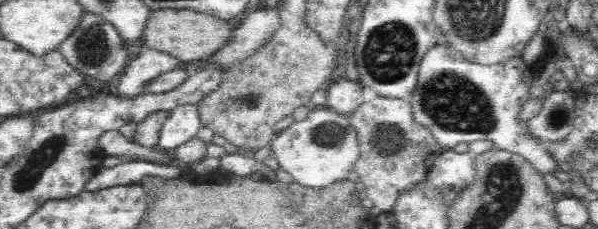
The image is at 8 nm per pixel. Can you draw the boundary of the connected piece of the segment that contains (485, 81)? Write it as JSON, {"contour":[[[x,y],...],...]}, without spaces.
{"contour":[[[448,45],[434,46],[422,58],[411,104],[414,120],[427,126],[446,150],[460,142],[490,140],[497,149],[519,154],[542,175],[550,174],[558,168],[558,163],[552,161],[544,144],[524,131],[525,123],[518,121],[520,106],[528,99],[528,83],[521,82],[521,75],[524,70],[530,70],[530,65],[522,57],[501,65],[468,62]]]}

